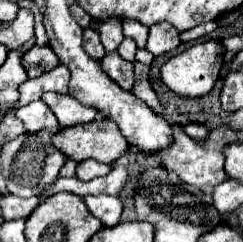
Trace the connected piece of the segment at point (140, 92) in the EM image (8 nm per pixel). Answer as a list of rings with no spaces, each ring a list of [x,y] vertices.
[[[134,62],[134,88],[132,88],[132,94],[140,100],[144,100],[156,114],[162,112],[162,106],[150,86],[150,80],[148,80],[148,66],[146,64],[140,64],[140,62]]]

